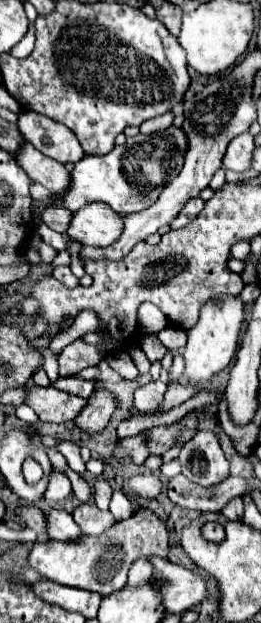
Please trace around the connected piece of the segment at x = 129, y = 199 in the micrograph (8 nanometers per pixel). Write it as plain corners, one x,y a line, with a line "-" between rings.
170,125
160,135
136,135
128,137
124,145
114,147
106,155
88,155
74,165
74,177
70,189
64,195
56,195
56,203
78,211
86,201
108,203
116,213
130,215
140,209
150,207
160,191
166,187
168,179
180,173
184,157
188,151
188,137
182,127

